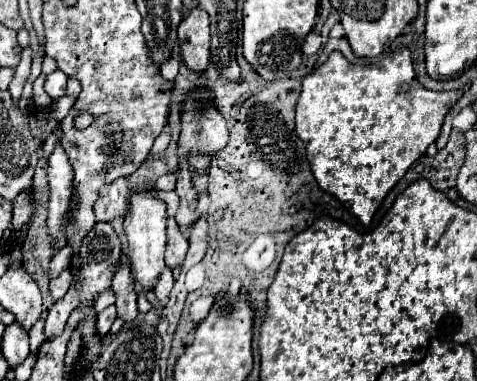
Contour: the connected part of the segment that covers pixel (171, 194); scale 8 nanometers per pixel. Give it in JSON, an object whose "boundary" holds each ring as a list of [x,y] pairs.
{"boundary":[[[156,191],[156,193],[158,193],[156,197],[166,203],[168,215],[174,217],[174,213],[176,213],[176,209],[178,209],[178,195],[176,195],[176,191]]]}

